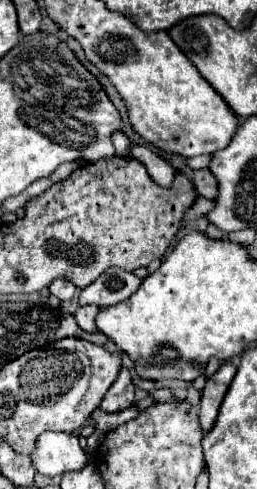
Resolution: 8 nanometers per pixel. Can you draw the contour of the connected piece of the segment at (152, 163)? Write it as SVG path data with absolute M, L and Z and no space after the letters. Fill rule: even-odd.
M132 146L130 148L130 156L134 156L136 160L140 160L146 168L148 168L148 174L152 176L152 180L160 186L170 186L172 184L172 178L174 178L174 170L158 156L154 154L152 150L148 150L146 146Z

